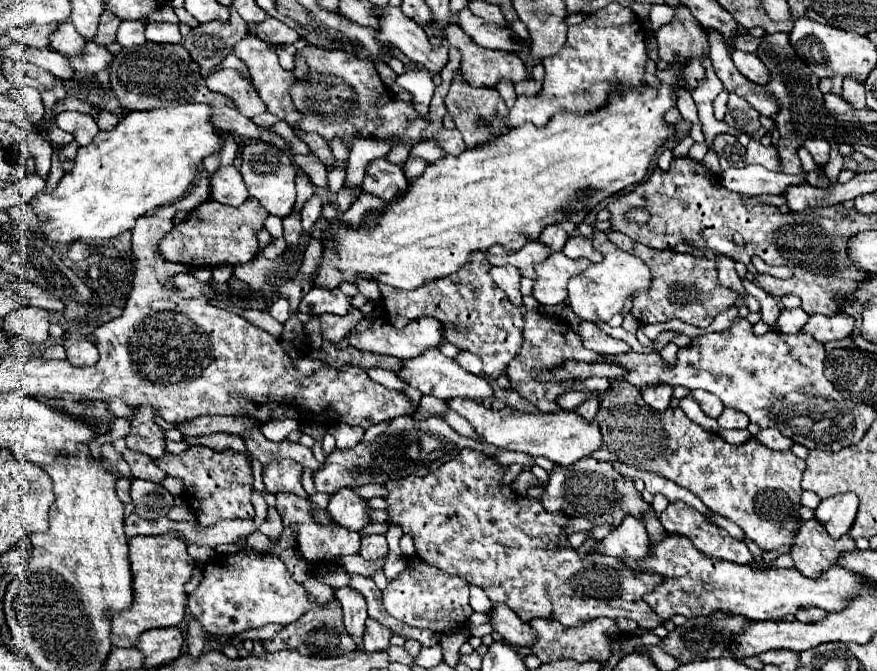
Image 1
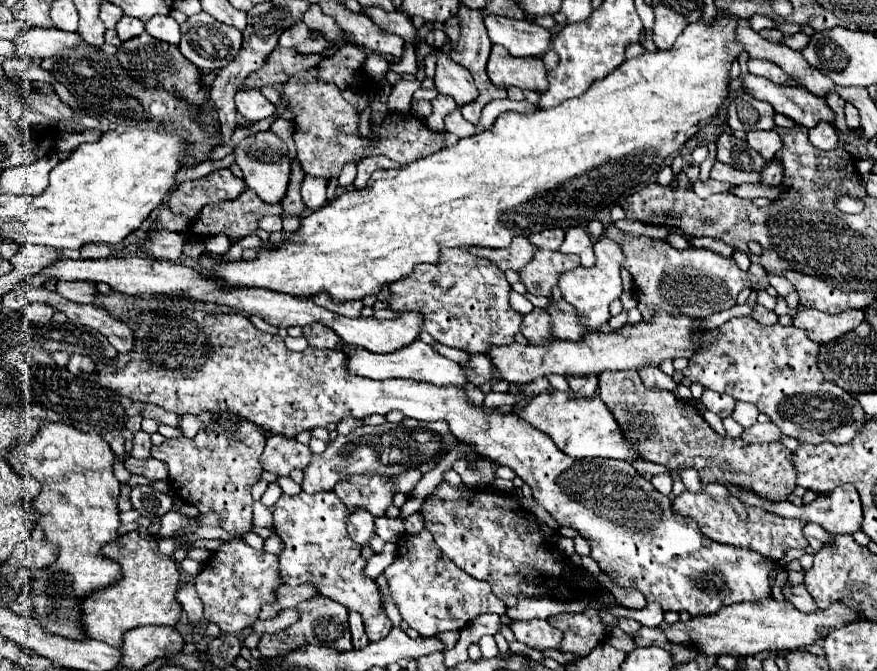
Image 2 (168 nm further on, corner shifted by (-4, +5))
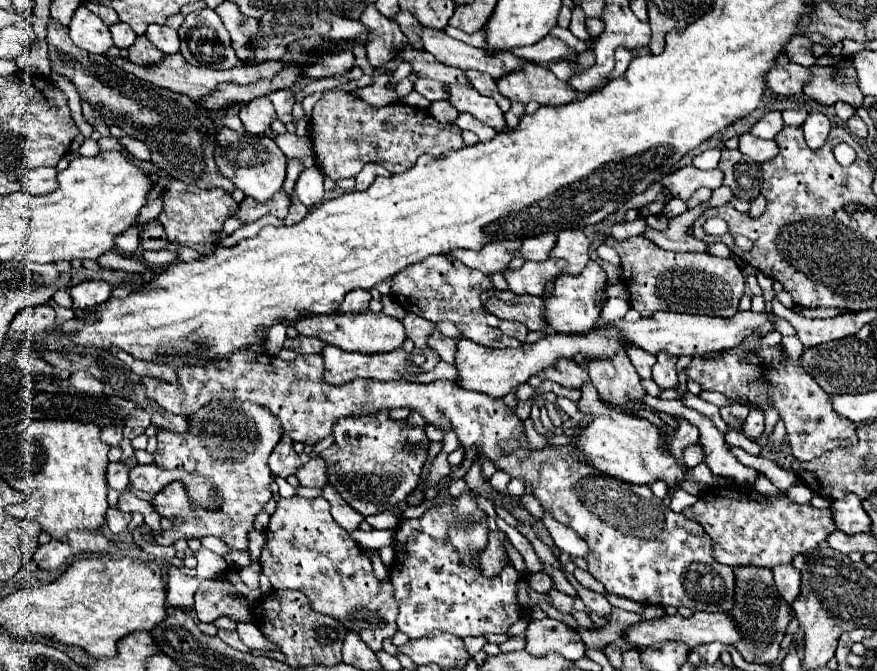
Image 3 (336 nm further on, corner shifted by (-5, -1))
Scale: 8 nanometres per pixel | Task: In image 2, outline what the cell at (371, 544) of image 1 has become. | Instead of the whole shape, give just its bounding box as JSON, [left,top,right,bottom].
[346,509,374,545]

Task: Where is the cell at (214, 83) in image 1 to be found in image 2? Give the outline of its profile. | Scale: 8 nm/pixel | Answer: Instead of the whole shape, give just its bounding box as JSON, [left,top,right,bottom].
[236,89,276,123]

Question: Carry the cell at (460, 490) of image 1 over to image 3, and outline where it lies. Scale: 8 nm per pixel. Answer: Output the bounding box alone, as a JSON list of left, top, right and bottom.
[477,529,509,579]

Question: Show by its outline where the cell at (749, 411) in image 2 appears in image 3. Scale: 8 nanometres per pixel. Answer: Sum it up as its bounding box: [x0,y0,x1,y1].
[741,409,763,439]

